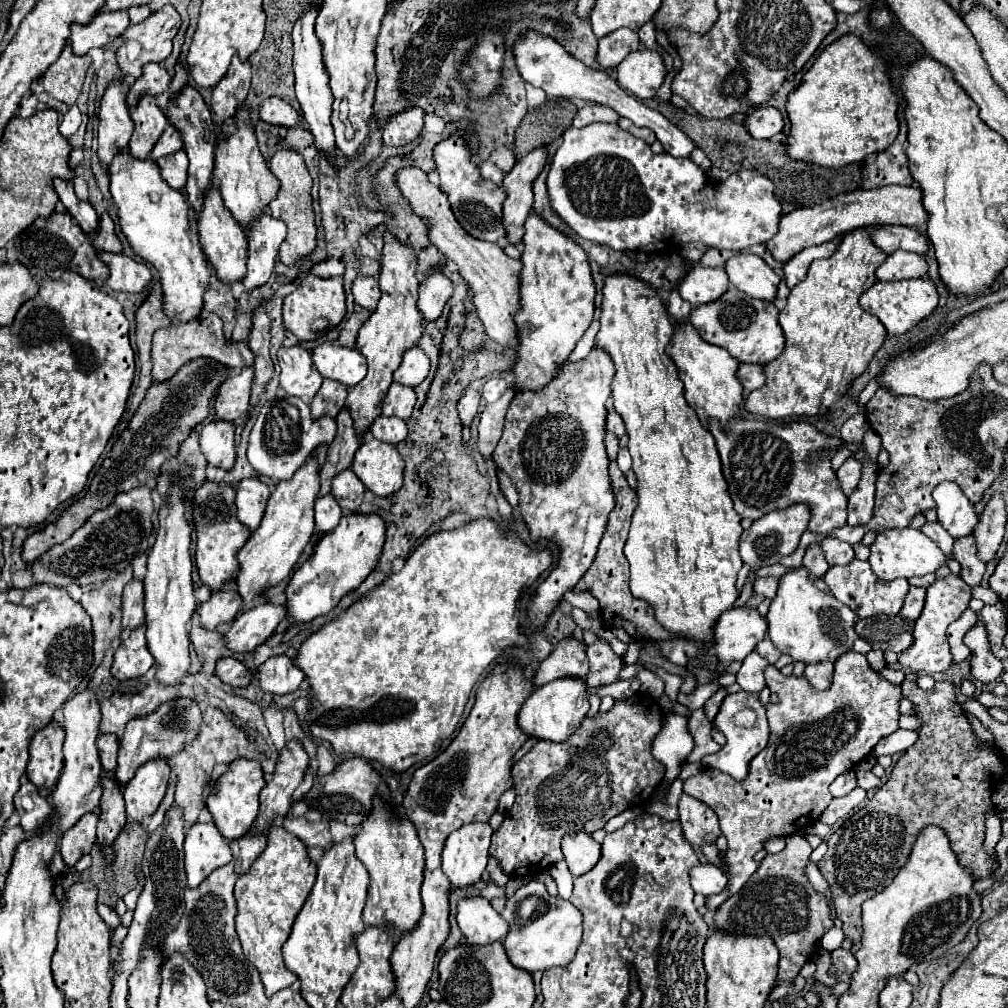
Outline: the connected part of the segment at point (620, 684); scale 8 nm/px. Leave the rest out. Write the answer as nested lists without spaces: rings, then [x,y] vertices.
[[[636,677],[620,680],[617,683],[613,683],[604,687],[588,687],[587,695],[588,697],[592,697],[592,695],[598,695],[598,697],[602,698],[605,696],[613,697],[614,699],[626,699],[636,693],[639,692],[640,682]]]

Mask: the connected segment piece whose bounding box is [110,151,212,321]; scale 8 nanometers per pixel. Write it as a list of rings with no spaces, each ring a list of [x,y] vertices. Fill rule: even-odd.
[[[128,151],[118,153],[110,163],[110,193],[118,207],[122,233],[132,251],[152,263],[160,273],[164,289],[166,315],[178,321],[190,321],[204,309],[204,293],[208,289],[210,265],[204,259],[200,241],[188,235],[188,203],[186,197],[170,189],[160,175],[160,169],[150,159],[136,159]]]

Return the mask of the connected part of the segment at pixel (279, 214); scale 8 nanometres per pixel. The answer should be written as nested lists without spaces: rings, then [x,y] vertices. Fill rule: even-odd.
[[[280,149],[278,153],[274,153],[274,157],[270,159],[270,169],[280,179],[280,191],[276,199],[270,203],[270,211],[272,211],[272,217],[282,219],[288,225],[288,235],[280,245],[280,261],[284,265],[294,265],[296,261],[308,257],[316,249],[318,229],[316,229],[316,215],[312,207],[312,195],[310,195],[312,177],[306,169],[304,159],[294,149]]]

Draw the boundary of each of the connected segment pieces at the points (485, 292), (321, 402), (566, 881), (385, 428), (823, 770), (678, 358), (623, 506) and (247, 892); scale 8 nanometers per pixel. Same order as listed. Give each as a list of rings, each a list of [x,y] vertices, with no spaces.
[[[400,169],[396,173],[396,183],[402,191],[402,197],[410,203],[414,213],[424,221],[430,221],[428,239],[434,243],[446,259],[458,265],[460,275],[466,279],[474,293],[474,303],[478,315],[486,327],[488,339],[494,339],[502,347],[518,347],[518,327],[514,325],[514,313],[520,309],[520,271],[522,261],[516,261],[504,253],[498,243],[480,241],[468,235],[462,225],[458,225],[446,195],[440,191],[438,185],[428,181],[428,175],[422,169]]]
[[[324,379],[322,389],[316,393],[316,397],[310,403],[312,417],[322,417],[322,415],[336,417],[340,413],[340,409],[344,407],[346,395],[348,395],[346,385],[342,385],[340,381]]]
[[[560,861],[560,863],[552,865],[548,873],[550,873],[550,875],[554,877],[554,881],[558,883],[558,893],[560,893],[560,897],[562,897],[562,899],[568,899],[570,893],[572,893],[572,881],[574,881],[574,877],[570,875],[566,863]]]
[[[380,415],[380,417],[376,417],[374,423],[370,425],[370,433],[372,433],[376,439],[384,441],[384,443],[398,445],[400,441],[406,439],[408,427],[406,427],[406,423],[404,423],[402,419],[398,419],[398,417],[384,417],[384,415]]]
[[[848,651],[836,661],[834,665],[834,679],[832,685],[824,691],[810,689],[810,683],[806,677],[784,677],[774,665],[766,669],[766,685],[770,691],[778,695],[778,703],[766,705],[768,723],[770,723],[770,741],[758,757],[750,763],[750,773],[746,775],[746,781],[736,781],[730,775],[718,771],[718,769],[702,769],[698,775],[692,775],[684,781],[684,793],[690,797],[696,797],[704,801],[720,819],[720,829],[728,839],[728,853],[726,861],[730,865],[730,893],[738,893],[747,883],[758,868],[754,861],[754,855],[764,849],[764,843],[772,837],[788,837],[810,823],[818,821],[818,817],[826,811],[826,807],[832,801],[830,783],[850,769],[854,769],[864,757],[870,755],[870,751],[876,747],[876,743],[894,733],[898,729],[898,701],[902,699],[900,687],[888,683],[880,673],[876,673],[864,655],[856,651]]]
[[[676,325],[674,341],[668,347],[670,357],[678,365],[680,379],[686,389],[686,401],[688,405],[698,413],[702,425],[710,429],[710,419],[716,419],[722,427],[730,419],[742,419],[742,401],[744,401],[744,389],[742,383],[738,381],[738,365],[740,361],[734,361],[730,353],[722,347],[710,345],[698,337],[696,329],[688,325]]]
[[[606,433],[606,451],[608,451],[608,459],[610,459],[610,481],[614,487],[614,495],[616,495],[616,507],[610,513],[604,537],[600,541],[596,559],[592,563],[592,567],[584,573],[584,577],[574,585],[574,593],[582,593],[588,591],[592,593],[598,601],[600,601],[600,609],[602,609],[602,619],[606,623],[606,627],[622,627],[632,639],[674,639],[678,635],[662,629],[662,625],[658,625],[654,611],[650,609],[650,605],[646,605],[646,601],[638,601],[628,587],[628,579],[630,579],[630,567],[628,567],[628,559],[624,557],[624,543],[628,537],[628,527],[630,527],[630,519],[634,509],[638,507],[638,495],[630,489],[626,475],[618,469],[616,457],[620,451],[618,439],[612,433]]]
[[[274,823],[268,829],[268,847],[236,881],[234,897],[238,903],[238,939],[242,943],[244,955],[260,971],[268,995],[274,995],[280,989],[290,987],[294,981],[298,981],[298,977],[290,973],[282,961],[282,945],[290,935],[298,909],[302,909],[302,901],[306,901],[310,889],[314,887],[316,873],[318,867],[310,859],[306,843]]]

